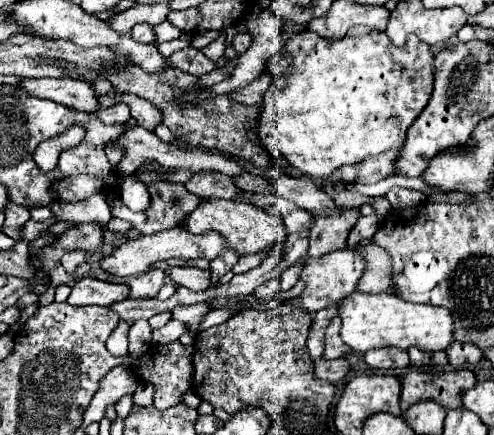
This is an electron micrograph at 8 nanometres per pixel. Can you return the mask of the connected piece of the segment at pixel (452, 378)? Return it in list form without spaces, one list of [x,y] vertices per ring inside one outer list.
[[[412,369],[402,379],[400,409],[402,413],[420,399],[434,399],[446,409],[462,407],[462,393],[474,387],[476,377],[468,369],[448,371],[448,373],[428,373],[422,369]]]

